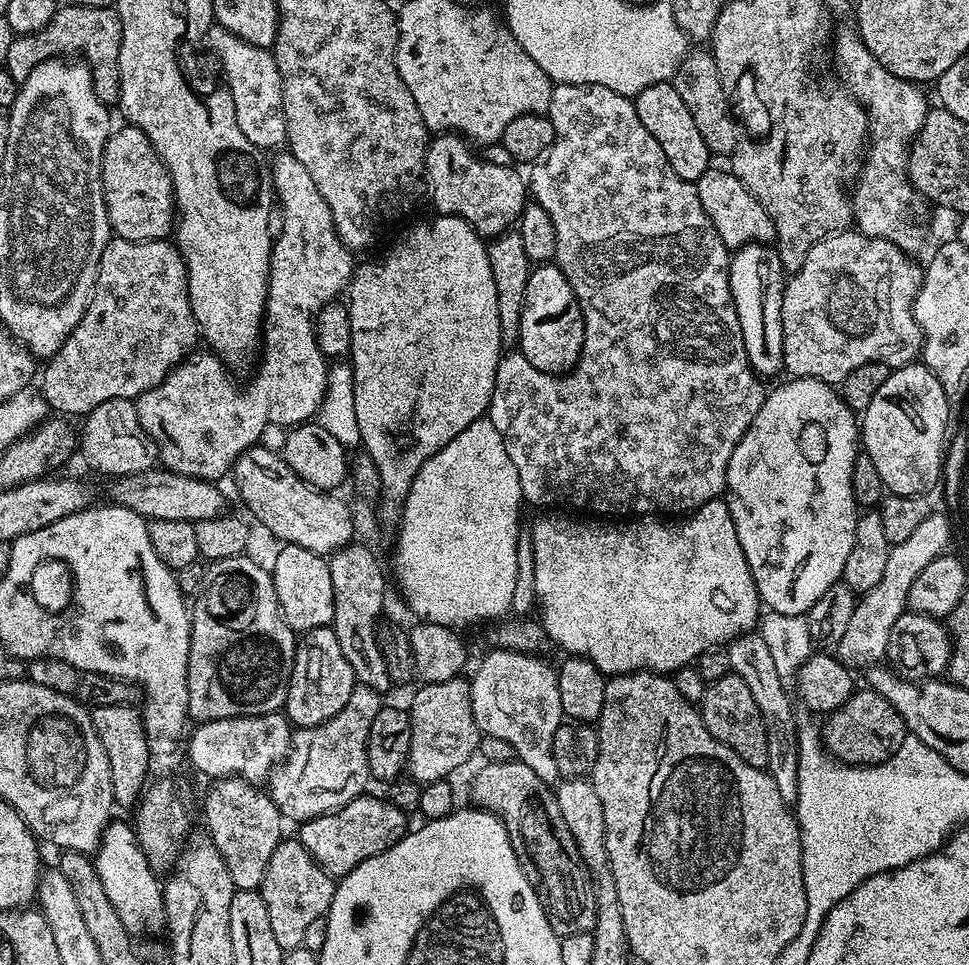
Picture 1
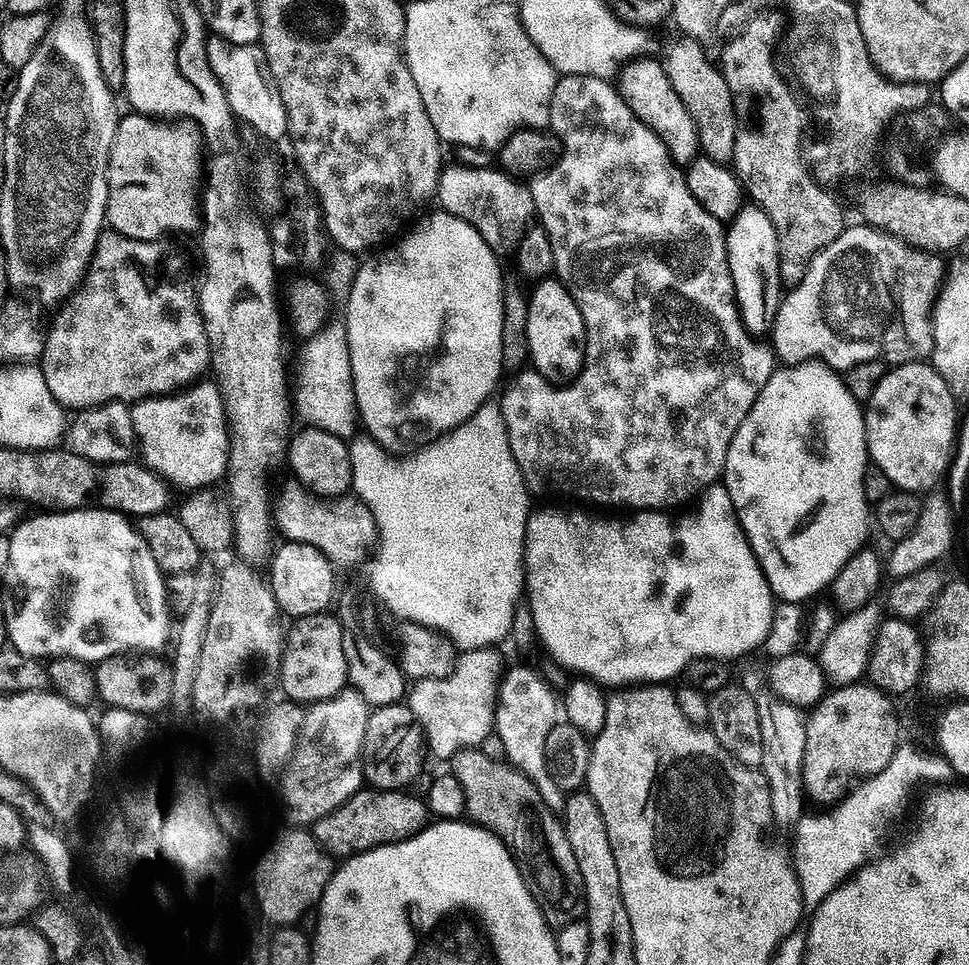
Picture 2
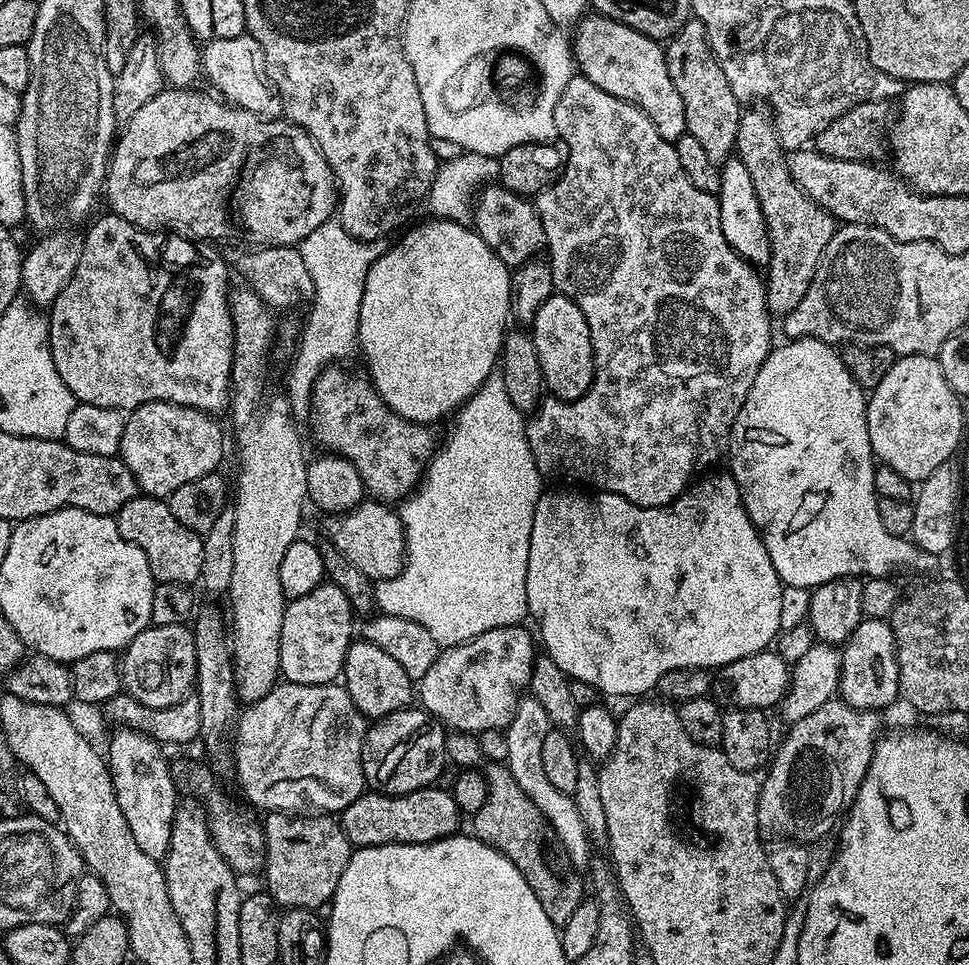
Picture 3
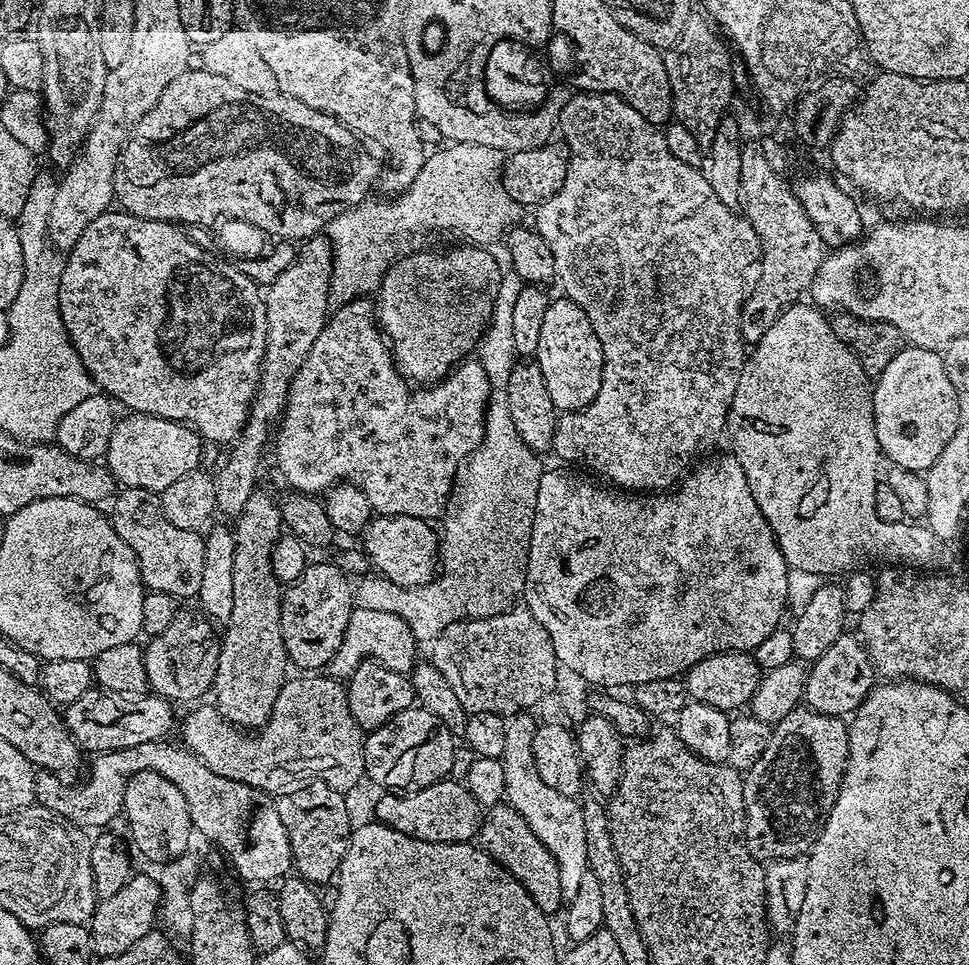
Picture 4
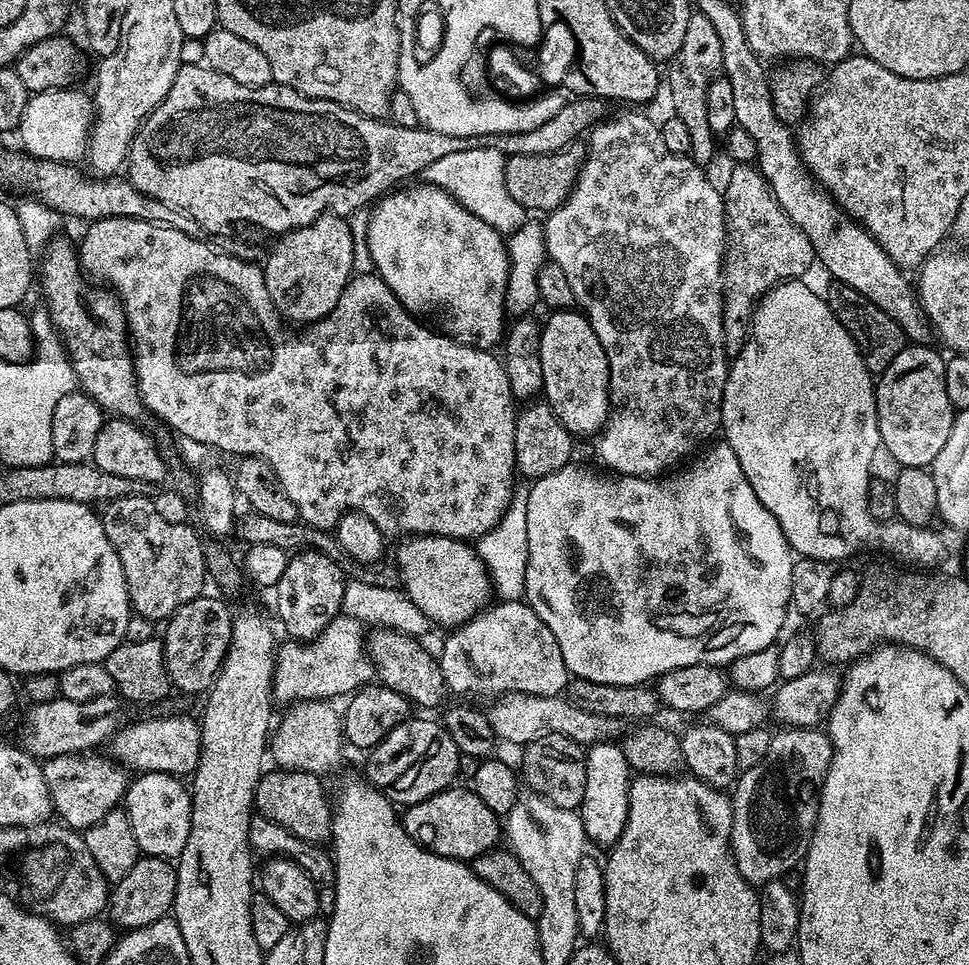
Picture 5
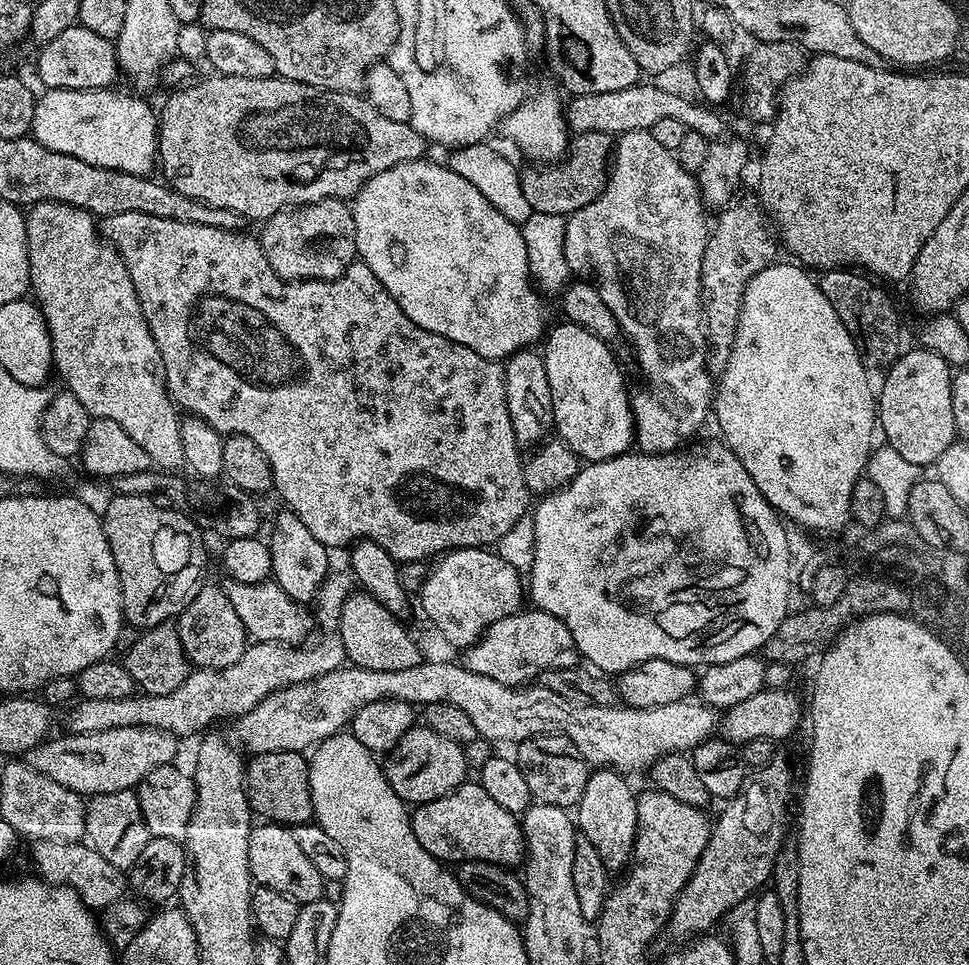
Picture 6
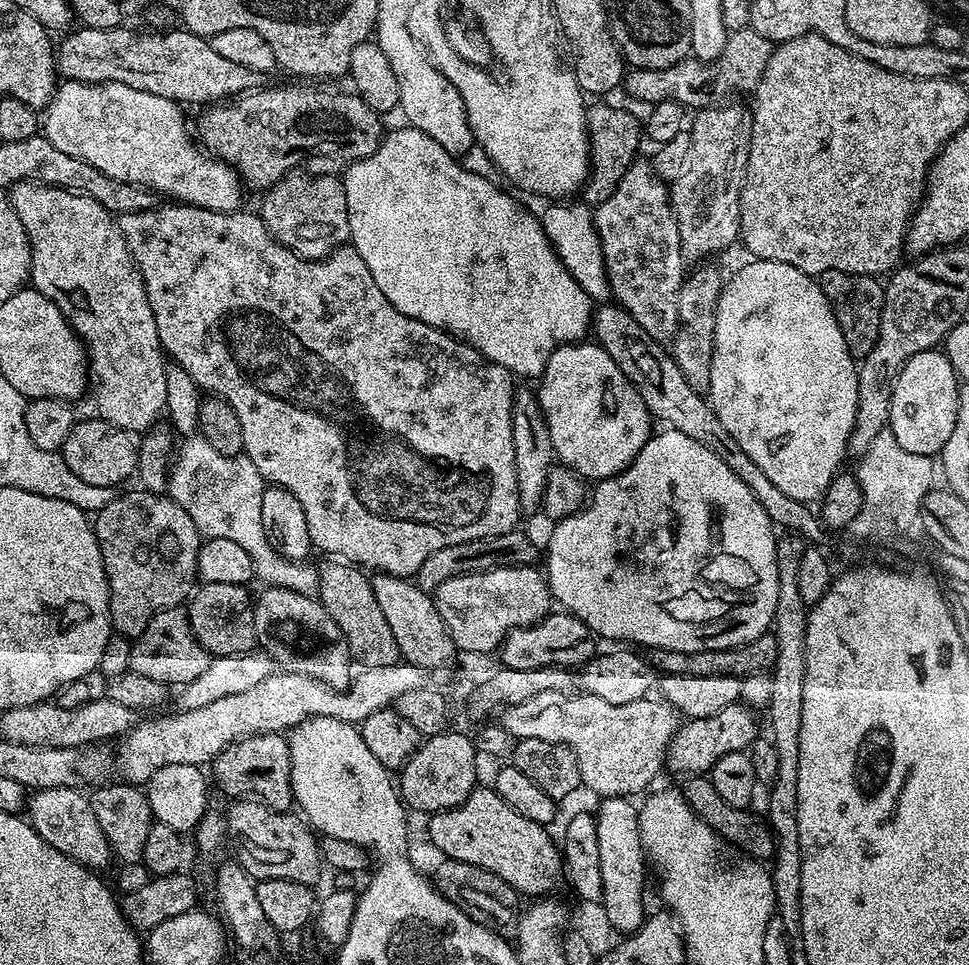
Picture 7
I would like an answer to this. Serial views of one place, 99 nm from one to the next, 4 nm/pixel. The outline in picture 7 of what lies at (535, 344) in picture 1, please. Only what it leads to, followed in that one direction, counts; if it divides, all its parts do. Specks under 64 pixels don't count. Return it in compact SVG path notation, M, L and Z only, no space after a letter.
M595 342L562 344L555 348L538 384L540 405L544 411L546 426L550 426L550 442L556 451L555 459L563 467L571 468L581 478L599 482L617 476L632 463L648 437L653 435L654 420L648 415L648 408L642 402L638 390L625 378L622 370L618 370L614 358L610 358L610 354L606 354L606 350Z

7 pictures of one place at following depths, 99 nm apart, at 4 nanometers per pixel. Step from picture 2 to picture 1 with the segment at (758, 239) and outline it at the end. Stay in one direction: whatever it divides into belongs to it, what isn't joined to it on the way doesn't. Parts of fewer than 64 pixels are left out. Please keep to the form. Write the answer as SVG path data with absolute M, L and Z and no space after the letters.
M747 244L735 249L728 262L728 277L732 301L738 314L738 326L742 330L742 342L746 346L752 371L761 378L776 376L785 371L782 346L782 298L786 273L780 255L768 244Z

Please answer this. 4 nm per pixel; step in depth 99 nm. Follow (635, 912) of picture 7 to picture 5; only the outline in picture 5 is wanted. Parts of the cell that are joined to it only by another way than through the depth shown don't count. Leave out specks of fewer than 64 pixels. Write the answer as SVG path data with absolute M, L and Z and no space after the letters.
M611 739L591 745L586 752L586 794L579 806L585 837L596 844L611 846L618 842L626 826L628 791L634 779L632 767L626 762L626 754L619 743Z

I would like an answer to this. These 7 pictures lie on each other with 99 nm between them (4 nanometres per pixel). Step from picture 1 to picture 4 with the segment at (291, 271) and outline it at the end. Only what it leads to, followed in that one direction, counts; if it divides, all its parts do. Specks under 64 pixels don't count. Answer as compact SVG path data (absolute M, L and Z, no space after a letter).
M144 412L124 415L117 419L114 434L110 434L106 457L106 467L116 479L117 485L159 494L201 467L202 441L193 428L179 424L176 420L147 416Z

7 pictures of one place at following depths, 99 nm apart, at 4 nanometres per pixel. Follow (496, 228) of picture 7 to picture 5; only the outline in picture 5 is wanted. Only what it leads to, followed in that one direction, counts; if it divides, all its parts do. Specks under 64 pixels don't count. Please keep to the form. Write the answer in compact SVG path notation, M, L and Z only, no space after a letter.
M427 182L416 183L392 190L389 196L381 195L376 209L375 204L371 209L372 217L367 217L366 239L375 275L382 277L409 312L437 312L444 323L443 331L452 339L495 349L506 336L505 237L466 210L449 192Z

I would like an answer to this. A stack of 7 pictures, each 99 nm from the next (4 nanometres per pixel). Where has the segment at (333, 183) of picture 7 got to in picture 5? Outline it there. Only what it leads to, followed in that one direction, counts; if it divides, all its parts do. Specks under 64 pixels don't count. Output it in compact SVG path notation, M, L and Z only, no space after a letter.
M325 214L313 224L294 228L279 237L263 261L266 290L274 302L281 320L292 326L311 326L334 306L354 275L354 238L352 225L345 217Z

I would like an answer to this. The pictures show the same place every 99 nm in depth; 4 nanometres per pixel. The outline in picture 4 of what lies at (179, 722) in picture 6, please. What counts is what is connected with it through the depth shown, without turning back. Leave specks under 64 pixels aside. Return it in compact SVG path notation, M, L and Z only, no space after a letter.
M356 606L350 614L350 622L346 622L346 634L342 634L342 646L338 654L334 654L326 672L332 678L347 678L354 674L354 670L358 670L363 660L375 660L377 664L386 666L390 670L408 674L418 663L416 647L418 647L416 636L406 626L406 622L402 622L402 618L386 614L385 611L366 610Z

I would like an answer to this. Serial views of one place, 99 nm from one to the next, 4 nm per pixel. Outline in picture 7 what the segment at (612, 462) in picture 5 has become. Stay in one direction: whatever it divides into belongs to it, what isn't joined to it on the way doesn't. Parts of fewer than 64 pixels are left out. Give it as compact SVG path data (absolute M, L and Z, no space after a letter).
M638 158L626 170L622 182L606 198L606 202L595 205L594 223L600 235L600 245L604 255L604 265L608 271L608 287L615 303L624 308L650 334L653 340L671 341L676 335L676 327L680 325L678 314L678 296L680 287L686 279L684 264L686 257L680 247L680 221L676 219L674 205L670 199L670 188L665 181L656 175L655 167L644 158Z

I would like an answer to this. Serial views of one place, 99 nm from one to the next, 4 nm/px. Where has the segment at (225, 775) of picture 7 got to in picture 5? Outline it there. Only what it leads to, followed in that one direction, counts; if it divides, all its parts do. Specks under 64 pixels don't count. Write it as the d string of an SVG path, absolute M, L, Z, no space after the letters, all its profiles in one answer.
M268 770L261 775L256 787L255 811L311 844L323 845L331 841L334 808L330 800L328 804L324 784L320 781L323 779L314 772L275 771Z

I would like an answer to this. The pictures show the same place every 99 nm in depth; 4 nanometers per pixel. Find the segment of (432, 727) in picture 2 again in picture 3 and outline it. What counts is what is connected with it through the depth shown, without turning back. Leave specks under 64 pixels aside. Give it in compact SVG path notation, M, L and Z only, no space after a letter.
M506 626L505 628L495 628L494 630L486 630L486 634L478 634L478 638L468 640L464 644L455 644L453 648L444 648L440 657L434 662L434 666L430 666L430 670L426 670L426 674L418 681L418 700L425 712L435 716L445 729L455 730L457 732L470 732L479 734L486 730L494 730L495 728L504 730L514 718L516 713L516 705L522 699L522 693L528 688L528 679L532 673L532 661L534 659L534 651L532 652L532 636L527 632L524 626Z

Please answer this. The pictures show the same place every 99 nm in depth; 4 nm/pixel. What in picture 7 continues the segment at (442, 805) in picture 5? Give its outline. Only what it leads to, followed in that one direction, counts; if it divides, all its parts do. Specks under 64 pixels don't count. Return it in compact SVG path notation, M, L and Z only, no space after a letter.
M478 786L457 808L451 808L445 812L434 812L427 817L428 840L441 853L441 857L457 860L458 862L470 862L470 866L482 866L482 870L490 870L490 874L498 874L502 882L510 885L515 892L519 892L524 898L544 898L556 887L562 884L562 852L552 841L549 829L538 822L530 822L530 818L522 818L518 810L506 806L502 798L496 793L495 787Z

